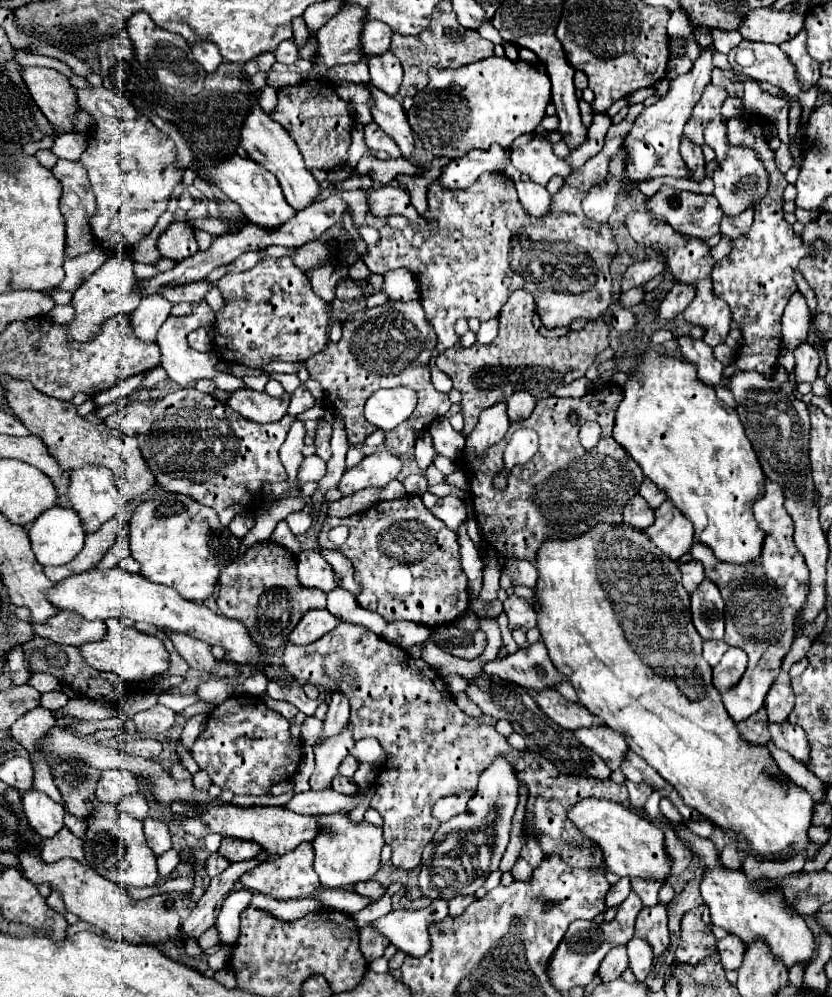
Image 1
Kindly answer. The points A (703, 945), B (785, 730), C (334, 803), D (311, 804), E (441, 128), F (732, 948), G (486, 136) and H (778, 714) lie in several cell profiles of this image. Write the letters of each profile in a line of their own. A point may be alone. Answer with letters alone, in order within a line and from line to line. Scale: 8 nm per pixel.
A
B
C D
E G
F
H

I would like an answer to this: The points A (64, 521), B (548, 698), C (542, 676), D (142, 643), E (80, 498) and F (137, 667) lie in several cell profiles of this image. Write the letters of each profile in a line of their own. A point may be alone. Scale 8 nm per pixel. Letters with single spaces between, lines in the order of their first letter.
A
B
C
D F
E

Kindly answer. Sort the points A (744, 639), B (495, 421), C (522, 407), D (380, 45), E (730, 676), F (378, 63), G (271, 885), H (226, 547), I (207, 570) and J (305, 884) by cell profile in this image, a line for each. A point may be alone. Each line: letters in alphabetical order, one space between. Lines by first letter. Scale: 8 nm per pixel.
A
B
C
D
E
F
G J
H I

